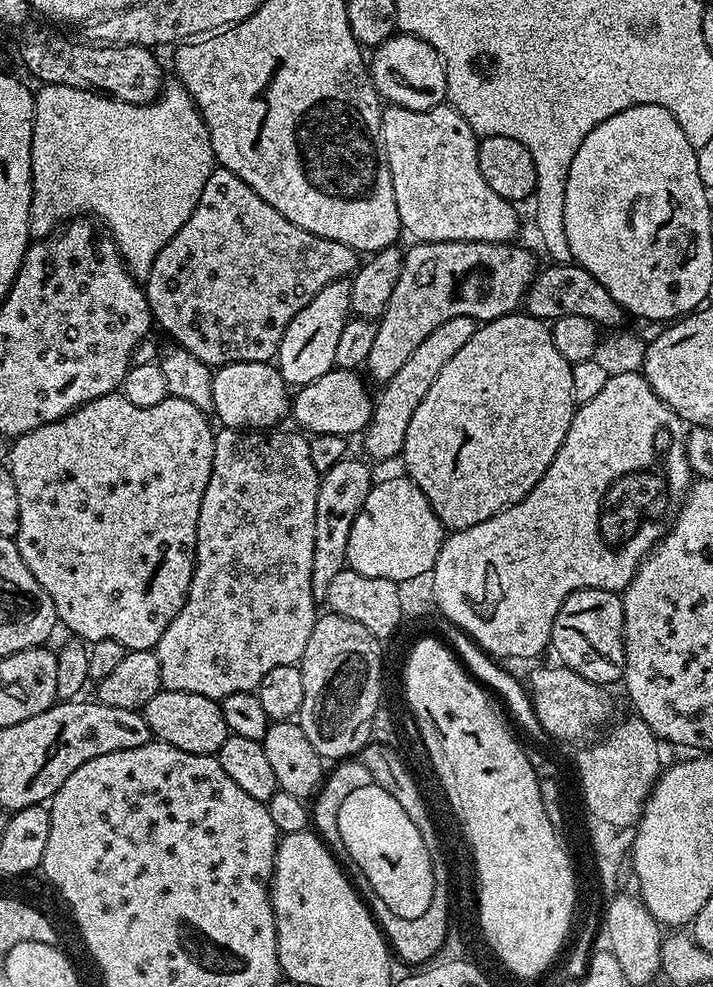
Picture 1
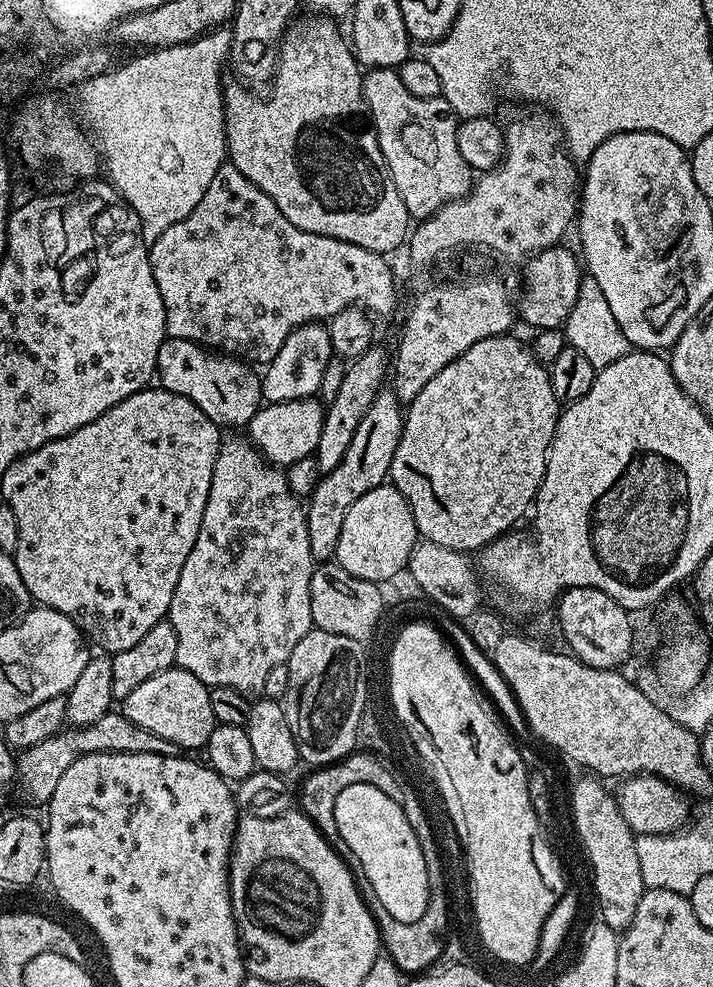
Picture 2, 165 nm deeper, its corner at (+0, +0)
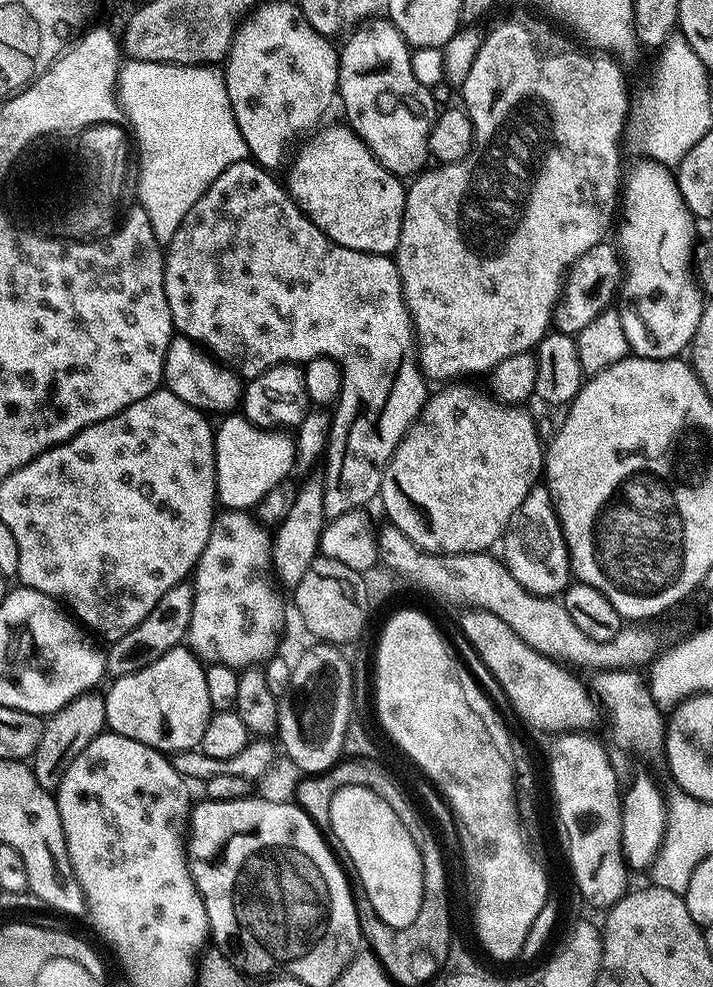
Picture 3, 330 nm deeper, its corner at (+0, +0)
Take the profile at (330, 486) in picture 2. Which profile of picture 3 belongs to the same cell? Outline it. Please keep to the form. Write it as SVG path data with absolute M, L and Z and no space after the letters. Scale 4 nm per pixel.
M249 158L242 162L234 162L190 206L190 214L182 218L182 226L174 234L174 238L166 246L164 252L164 289L166 302L170 306L172 327L179 335L195 340L197 345L203 346L215 359L238 370L244 378L260 376L268 368L281 362L307 362L319 356L329 356L344 369L344 381L340 391L340 399L334 405L332 412L332 432L328 435L326 449L326 464L328 472L324 477L324 518L325 521L338 518L347 512L363 509L364 504L375 501L380 494L380 483L384 477L384 467L390 462L394 450L399 446L401 438L408 432L408 427L415 422L424 408L424 402L430 395L426 377L420 370L418 353L416 351L416 337L412 330L412 318L408 308L404 305L404 291L400 285L400 275L396 269L395 259L391 255L379 252L359 252L350 250L338 242L334 242L304 212L292 199L287 187L275 180L269 169L261 168L255 160Z

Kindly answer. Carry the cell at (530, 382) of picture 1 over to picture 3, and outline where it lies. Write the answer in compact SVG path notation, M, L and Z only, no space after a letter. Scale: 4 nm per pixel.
M452 382L441 392L433 391L424 402L420 416L408 427L408 432L401 438L399 446L394 450L390 462L384 467L384 477L380 483L379 503L384 503L384 512L388 515L387 523L406 534L410 542L420 549L435 553L483 553L491 549L492 543L499 541L505 533L505 528L511 520L511 515L518 510L522 500L530 494L530 490L538 484L544 470L545 445L540 444L540 432L532 421L532 416L524 406L505 403L499 398L487 396L476 388L471 388L466 382Z

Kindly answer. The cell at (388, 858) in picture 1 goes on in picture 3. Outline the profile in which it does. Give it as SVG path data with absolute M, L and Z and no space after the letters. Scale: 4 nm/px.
M346 785L330 802L330 826L332 832L338 834L338 842L350 854L350 862L354 862L354 870L358 870L358 878L362 878L362 886L366 890L366 898L370 898L374 910L378 910L378 918L391 928L411 928L414 918L418 918L418 910L423 902L423 866L418 846L409 831L399 822L397 814L378 794L362 786Z

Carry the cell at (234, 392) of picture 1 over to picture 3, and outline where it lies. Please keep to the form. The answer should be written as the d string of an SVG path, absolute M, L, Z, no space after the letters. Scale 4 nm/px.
M179 334L173 335L170 346L166 350L162 384L167 391L182 398L182 402L200 409L205 414L231 413L235 409L232 407L235 404L237 407L242 400L241 377L231 367L225 366L209 355L203 347L197 345L195 340L189 340L188 337Z

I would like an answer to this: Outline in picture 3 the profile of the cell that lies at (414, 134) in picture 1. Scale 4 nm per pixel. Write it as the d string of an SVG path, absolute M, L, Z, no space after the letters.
M391 22L383 23L368 24L365 28L357 27L357 32L349 38L344 48L342 46L339 49L338 100L339 103L340 100L344 103L344 112L348 115L347 127L353 129L364 141L364 145L374 153L380 165L401 178L408 178L419 173L425 167L424 163L429 163L428 139L432 133L432 123L438 115L438 107L436 108L435 102L432 101L430 88L418 82L418 78L414 76L414 70L411 69L410 45L404 41L402 34Z

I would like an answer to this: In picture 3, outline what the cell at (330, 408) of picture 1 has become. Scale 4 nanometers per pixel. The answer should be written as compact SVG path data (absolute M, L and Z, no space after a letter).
M228 414L215 429L216 494L228 510L252 510L266 490L274 490L278 482L289 479L296 462L296 441L287 431L261 428L242 414Z

